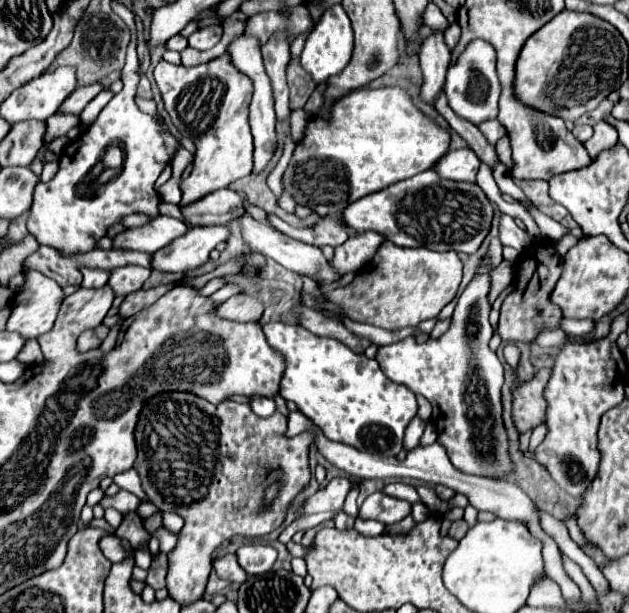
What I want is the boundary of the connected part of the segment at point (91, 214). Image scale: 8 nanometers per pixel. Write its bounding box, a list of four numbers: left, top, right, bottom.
[27,59,179,255]

